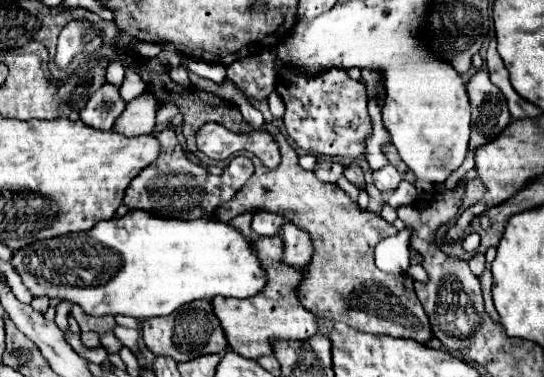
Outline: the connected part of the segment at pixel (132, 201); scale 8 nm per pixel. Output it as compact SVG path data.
M173 129L161 131L157 139L161 143L159 159L149 167L145 167L127 187L123 203L129 207L129 211L141 209L163 219L209 219L213 217L213 211L217 211L217 207L227 203L253 175L253 163L247 157L231 161L221 177L211 175L203 167L193 165L183 155L183 149Z

